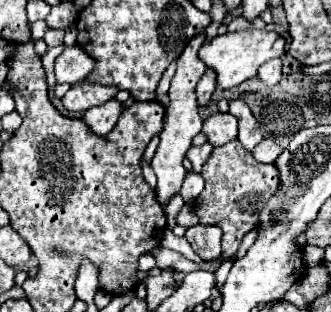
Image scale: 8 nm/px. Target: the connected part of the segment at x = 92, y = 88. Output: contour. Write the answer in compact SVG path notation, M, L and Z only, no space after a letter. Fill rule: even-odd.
M78 82L74 84L62 98L62 104L72 110L72 112L84 112L92 106L100 106L104 102L108 102L110 98L114 98L114 94L118 92L116 86L104 86L98 82Z

